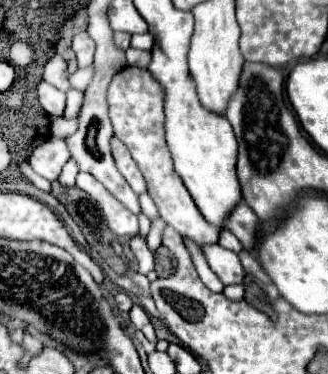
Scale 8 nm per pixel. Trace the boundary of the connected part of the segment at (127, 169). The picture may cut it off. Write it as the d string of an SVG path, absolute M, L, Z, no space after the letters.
M113 137L111 141L111 149L113 149L113 157L115 157L115 163L117 163L117 169L123 173L123 177L127 179L127 183L131 185L131 189L141 195L147 191L147 185L145 185L145 179L137 167L137 163L133 161L129 149L125 147L125 143L121 143L117 137Z

